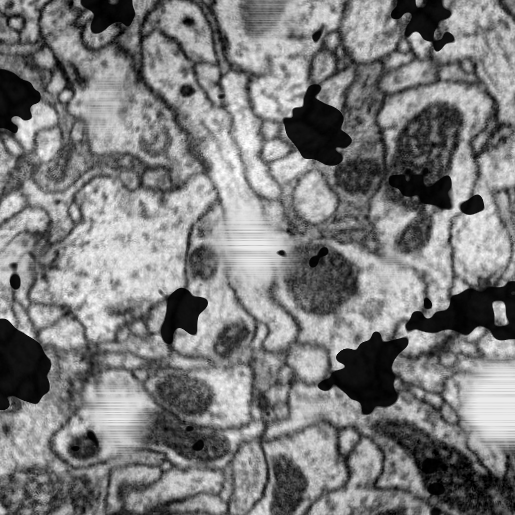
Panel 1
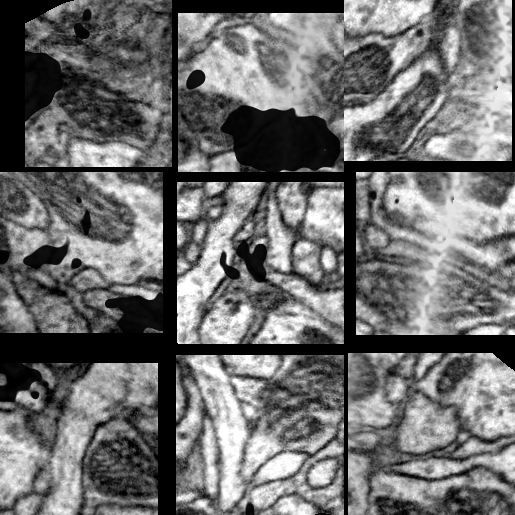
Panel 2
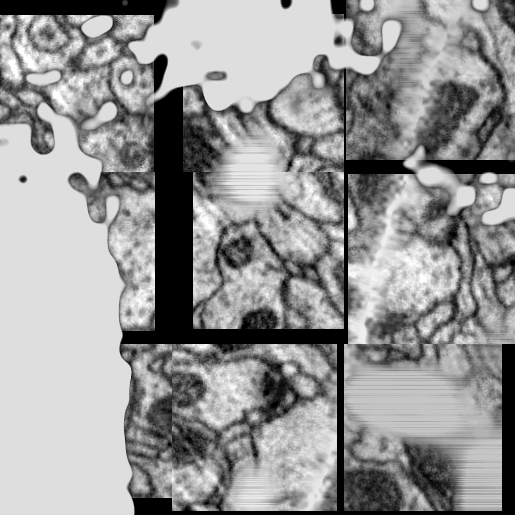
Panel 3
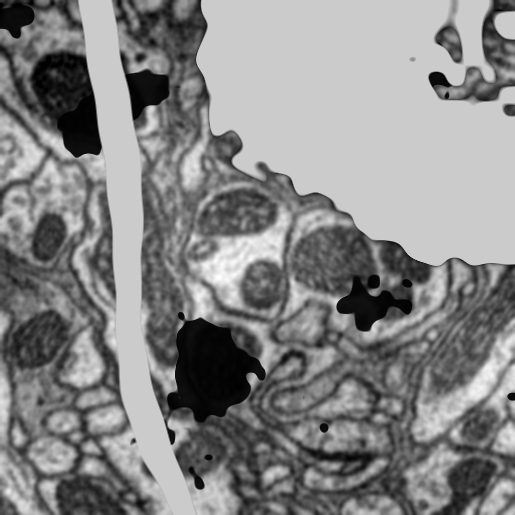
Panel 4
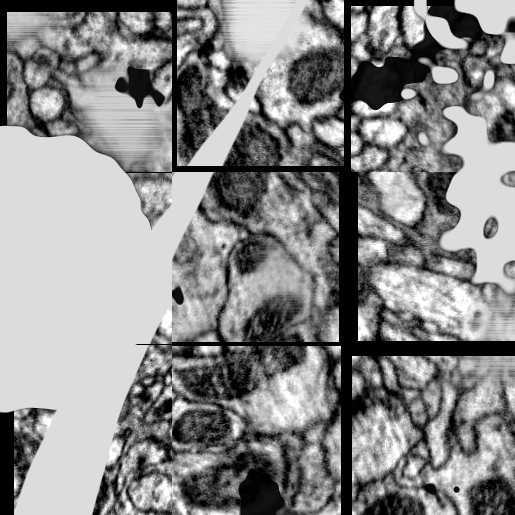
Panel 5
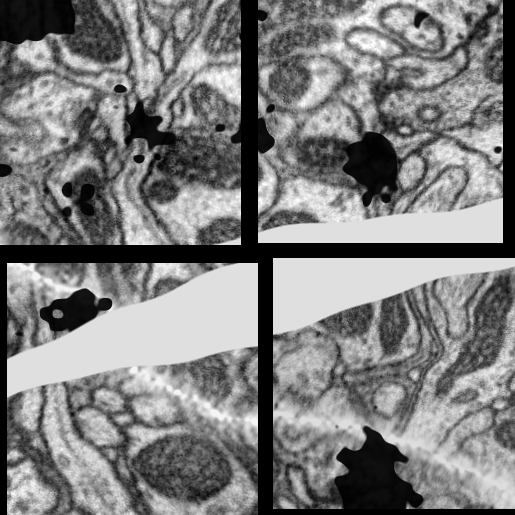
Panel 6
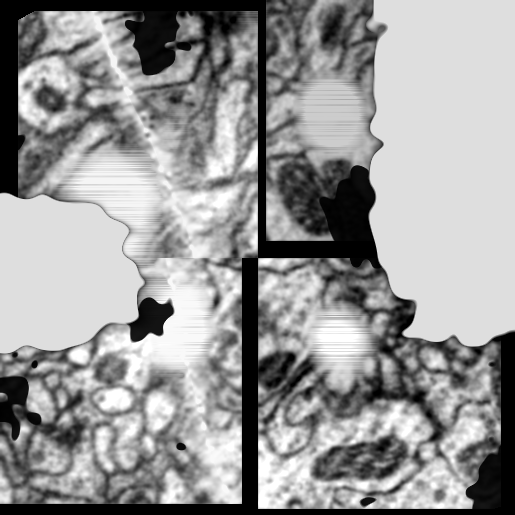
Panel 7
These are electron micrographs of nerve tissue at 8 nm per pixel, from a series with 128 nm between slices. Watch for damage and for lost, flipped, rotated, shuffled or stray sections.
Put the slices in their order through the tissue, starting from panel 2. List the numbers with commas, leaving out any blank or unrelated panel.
2, 4, 6, 7, 5, 3, 1

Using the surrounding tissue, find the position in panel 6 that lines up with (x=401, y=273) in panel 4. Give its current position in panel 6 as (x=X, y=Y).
(x=390, y=321)

